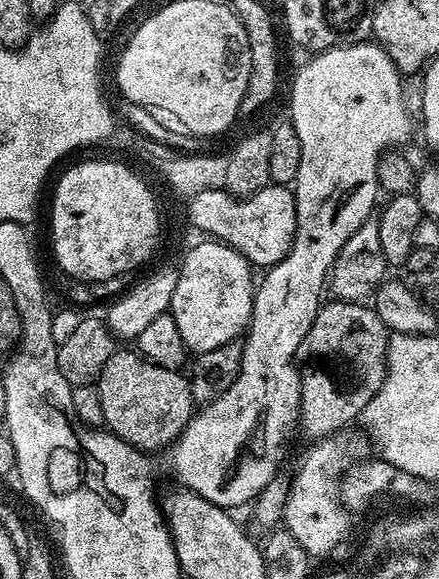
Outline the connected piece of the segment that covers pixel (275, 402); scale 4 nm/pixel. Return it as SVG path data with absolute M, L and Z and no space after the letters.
M367 41L364 43L357 43L356 45L348 45L347 47L333 47L331 51L319 51L317 54L313 56L314 59L311 63L306 63L303 65L302 68L298 71L298 76L294 79L294 88L290 91L290 115L288 115L289 122L293 123L294 128L296 129L296 137L300 137L300 149L302 152L300 153L300 173L296 173L296 177L294 178L292 184L292 190L294 192L294 200L296 201L296 233L294 234L294 240L292 241L292 245L290 246L290 252L287 253L280 260L279 263L275 263L273 267L269 268L265 272L266 275L263 279L260 279L260 282L257 284L256 290L254 292L254 304L252 305L252 313L250 314L250 326L246 328L244 332L244 342L242 343L243 347L243 357L242 357L242 364L240 365L239 375L236 377L235 381L232 383L231 387L227 389L224 394L215 400L214 403L207 403L205 406L201 408L195 414L194 418L188 421L188 425L182 432L180 433L180 437L175 441L175 443L169 448L168 456L170 455L170 467L172 470L178 474L178 479L183 488L187 491L194 491L200 497L204 497L208 501L212 501L216 505L220 505L221 507L225 507L227 509L235 509L234 507L238 507L241 503L247 503L247 505L253 504L255 500L257 500L258 495L264 489L264 485L268 485L268 481L272 481L275 475L279 474L280 468L278 467L282 463L282 458L286 455L286 446L290 443L290 438L293 437L294 431L296 435L296 428L299 426L299 411L301 409L301 379L298 376L298 368L296 366L296 358L295 355L297 350L300 348L300 343L304 339L305 334L308 333L308 329L312 327L313 319L317 315L317 311L320 306L322 306L324 302L324 296L322 296L322 286L323 289L327 286L328 283L328 276L331 274L331 267L334 266L334 262L337 261L337 255L341 251L341 247L344 245L346 241L355 233L356 229L360 226L364 225L364 223L371 218L375 214L376 208L379 206L378 203L378 195L380 196L380 188L378 185L378 161L382 158L383 155L386 154L387 151L391 149L398 149L401 148L403 145L401 143L406 143L410 139L410 134L415 134L416 131L416 123L410 120L410 115L406 112L406 99L402 96L402 82L404 82L403 76L399 73L396 69L396 65L393 61L388 57L388 53L384 48L379 47L377 42L374 41Z

